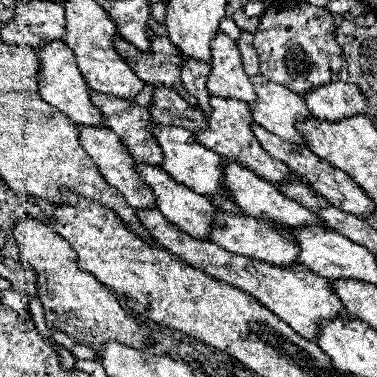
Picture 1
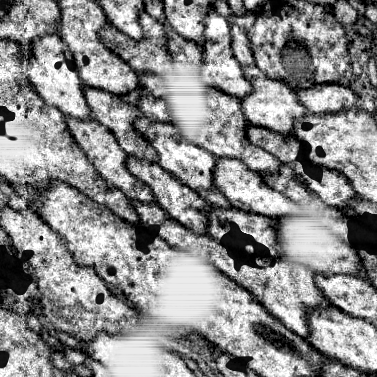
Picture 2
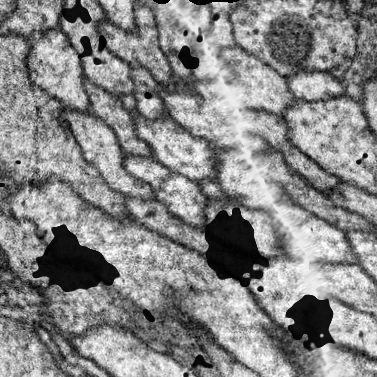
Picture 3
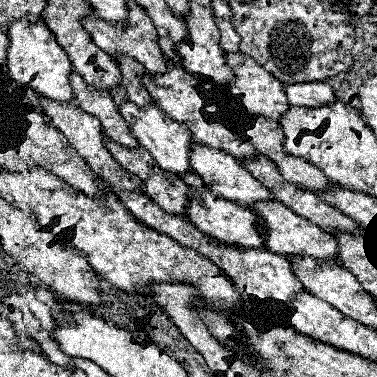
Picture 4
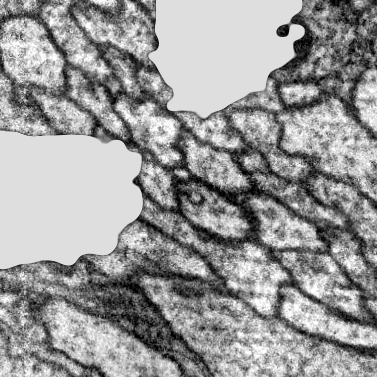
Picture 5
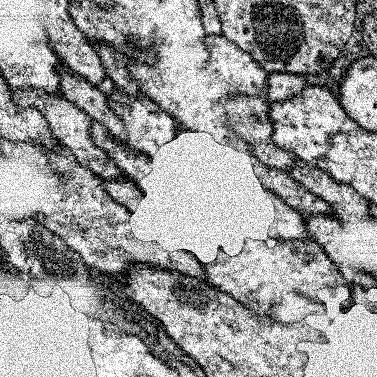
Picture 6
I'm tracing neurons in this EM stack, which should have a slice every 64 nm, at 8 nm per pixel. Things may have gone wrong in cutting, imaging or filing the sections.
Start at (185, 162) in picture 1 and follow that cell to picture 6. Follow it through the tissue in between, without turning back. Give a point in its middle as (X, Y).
(150, 130)

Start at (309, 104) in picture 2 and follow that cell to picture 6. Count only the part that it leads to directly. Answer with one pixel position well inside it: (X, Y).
(281, 87)

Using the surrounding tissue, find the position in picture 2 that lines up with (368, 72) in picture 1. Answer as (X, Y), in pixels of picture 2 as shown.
(375, 77)

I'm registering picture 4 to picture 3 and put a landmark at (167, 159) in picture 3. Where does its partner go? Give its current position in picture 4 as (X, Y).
(159, 156)

